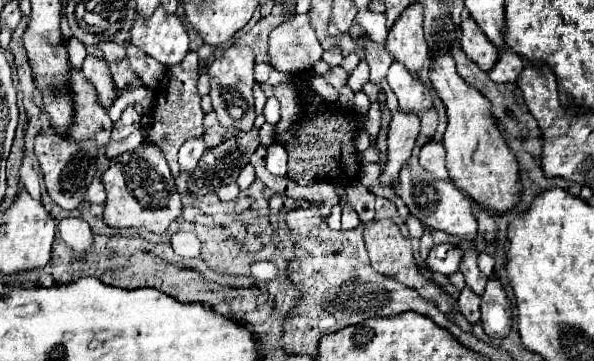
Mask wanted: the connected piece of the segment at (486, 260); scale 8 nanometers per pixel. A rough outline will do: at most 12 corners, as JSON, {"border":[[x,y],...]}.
{"border":[[479,253],[479,269],[491,277],[495,259],[489,253]]}

